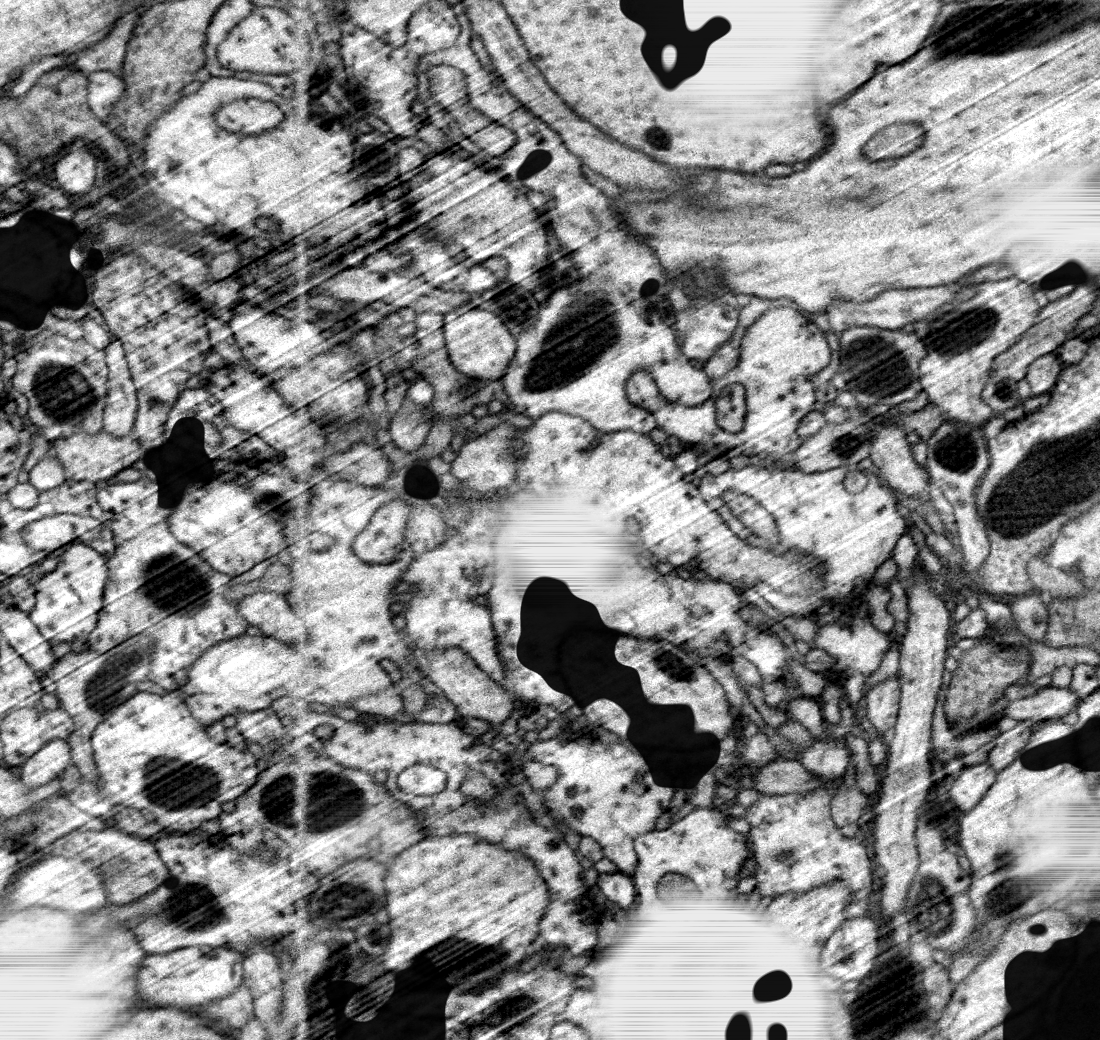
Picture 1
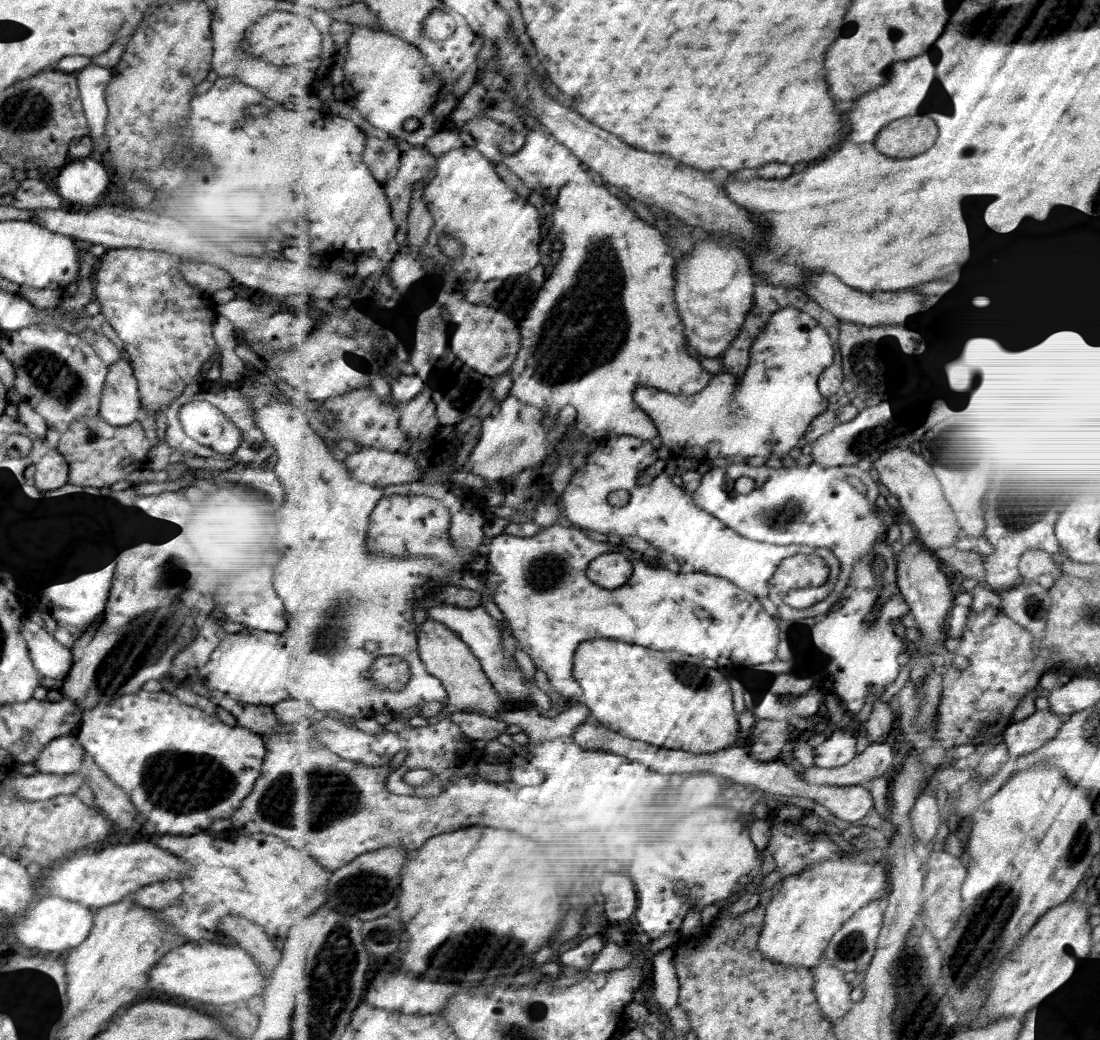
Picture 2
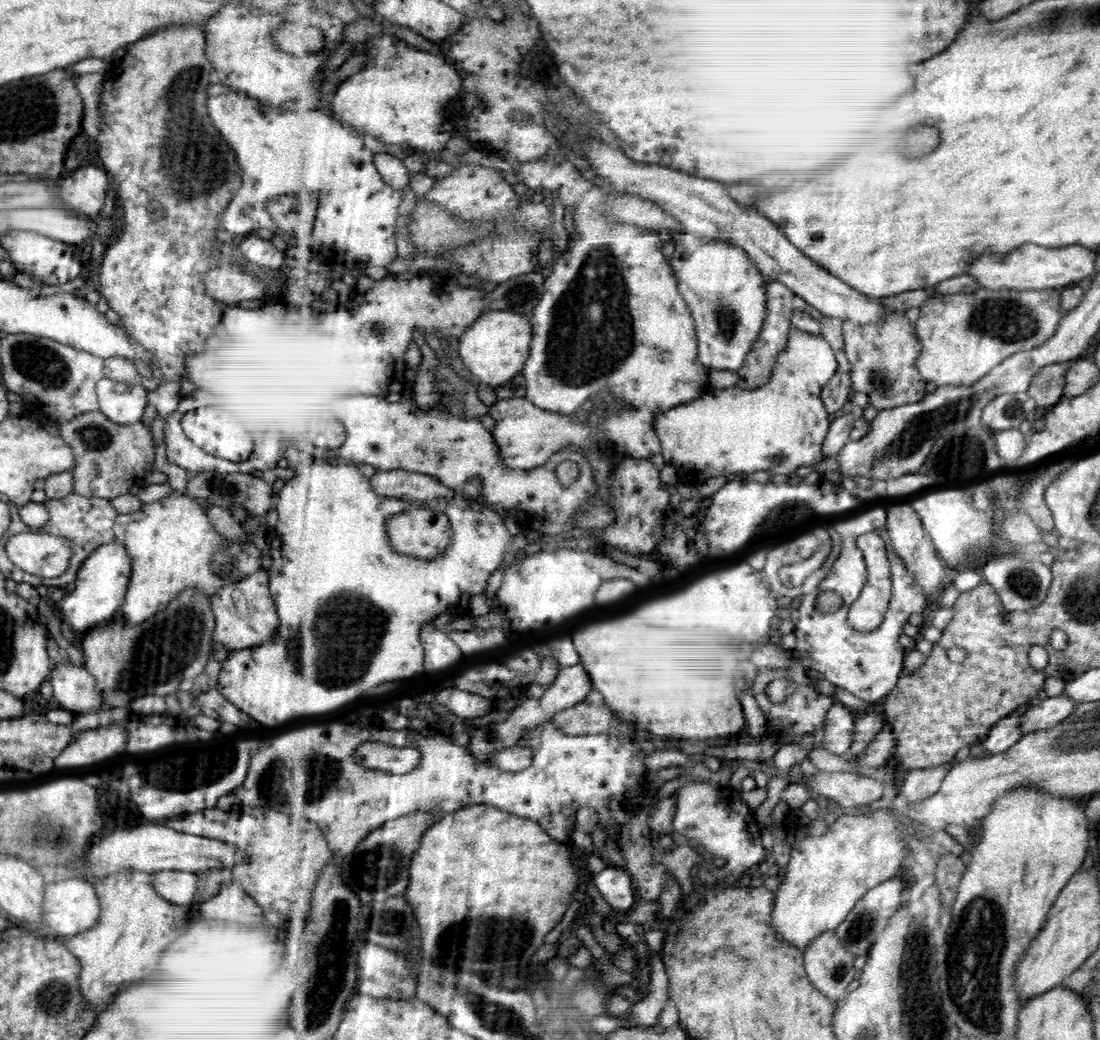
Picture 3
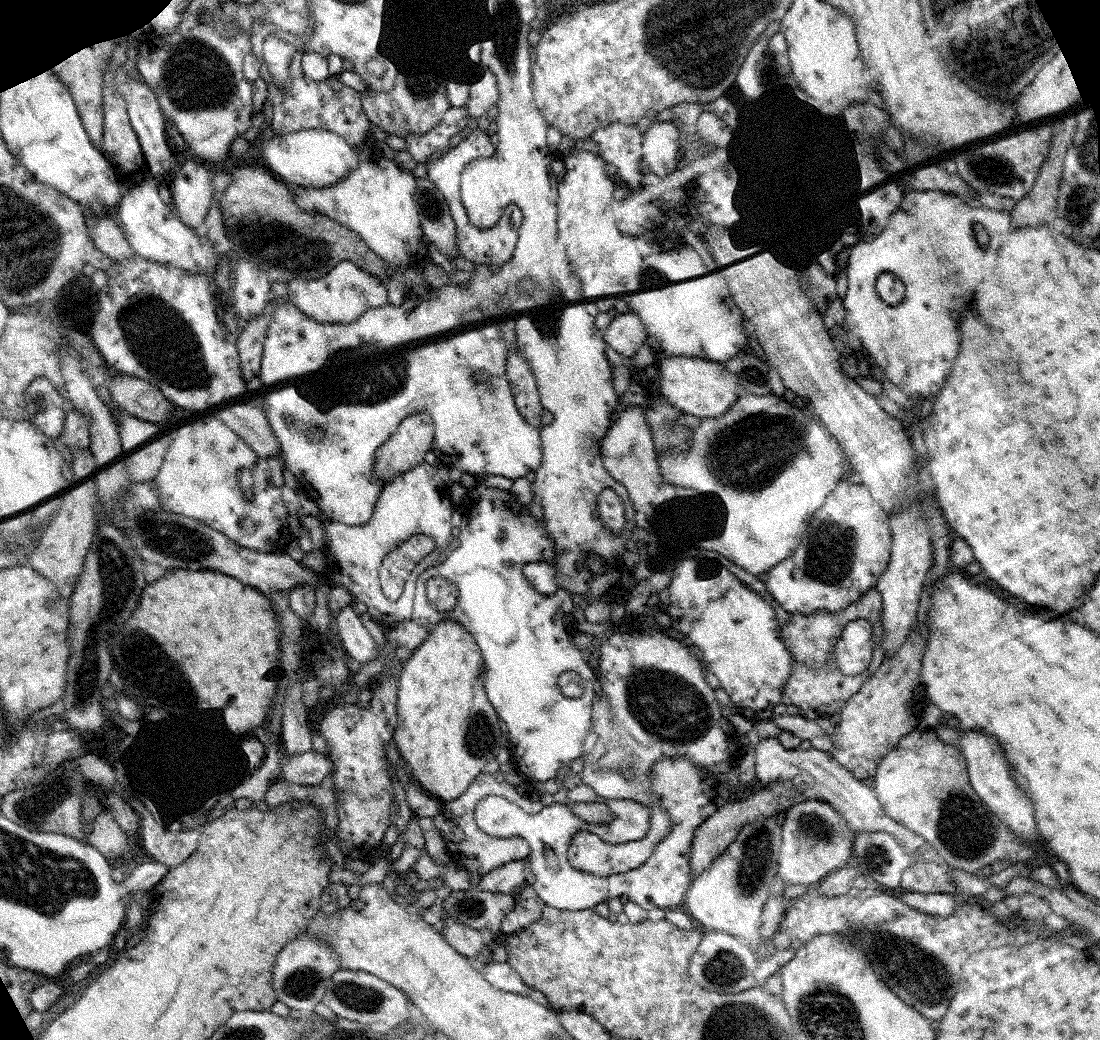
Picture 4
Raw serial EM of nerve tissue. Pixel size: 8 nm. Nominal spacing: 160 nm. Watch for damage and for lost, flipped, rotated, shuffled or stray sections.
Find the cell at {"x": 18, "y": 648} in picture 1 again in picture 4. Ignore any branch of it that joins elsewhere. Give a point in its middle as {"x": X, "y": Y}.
{"x": 191, "y": 194}

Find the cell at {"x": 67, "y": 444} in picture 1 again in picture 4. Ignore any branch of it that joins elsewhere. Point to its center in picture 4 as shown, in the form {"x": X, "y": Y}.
{"x": 418, "y": 100}

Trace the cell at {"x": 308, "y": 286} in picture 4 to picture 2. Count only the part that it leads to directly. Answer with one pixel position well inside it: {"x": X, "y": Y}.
{"x": 249, "y": 599}

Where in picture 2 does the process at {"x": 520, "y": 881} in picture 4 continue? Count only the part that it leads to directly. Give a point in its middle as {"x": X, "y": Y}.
{"x": 840, "y": 750}

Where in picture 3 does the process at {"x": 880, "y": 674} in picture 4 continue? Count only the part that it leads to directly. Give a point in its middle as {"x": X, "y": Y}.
{"x": 885, "y": 358}

